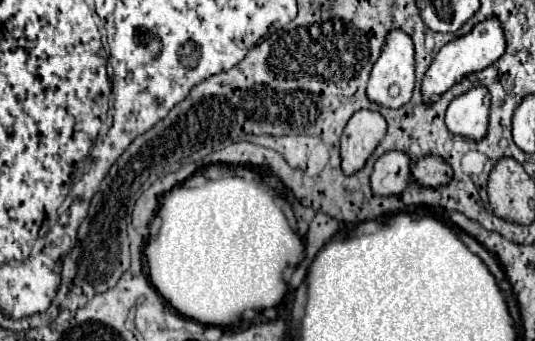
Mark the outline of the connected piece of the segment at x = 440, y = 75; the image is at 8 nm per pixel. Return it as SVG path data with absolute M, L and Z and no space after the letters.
M494 17L478 23L468 35L462 35L462 37L450 41L450 43L446 43L436 53L432 65L424 73L424 79L422 79L422 101L426 105L436 103L454 83L460 83L466 75L478 73L478 71L490 67L494 61L498 61L502 57L504 49L506 49L506 39L504 39L504 33L502 33L502 27L500 27L498 19L494 19Z

